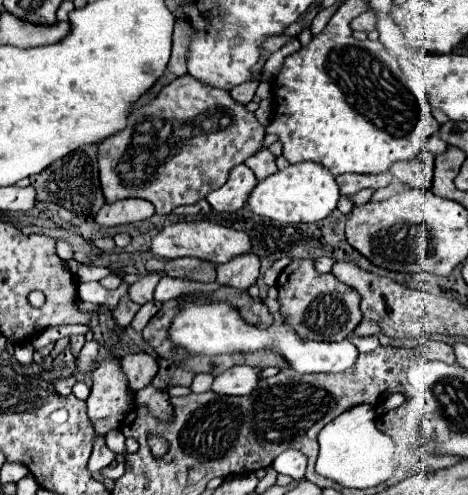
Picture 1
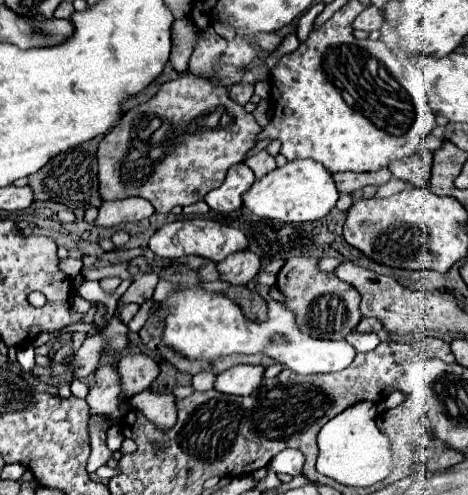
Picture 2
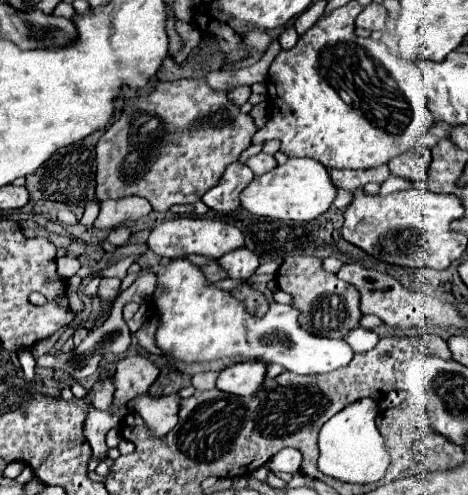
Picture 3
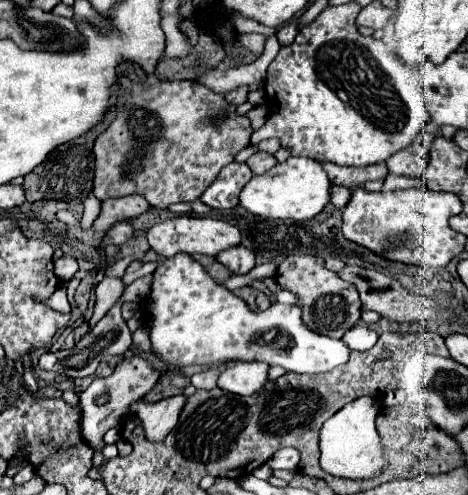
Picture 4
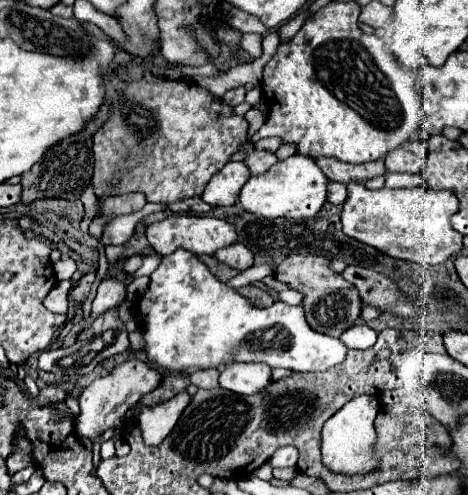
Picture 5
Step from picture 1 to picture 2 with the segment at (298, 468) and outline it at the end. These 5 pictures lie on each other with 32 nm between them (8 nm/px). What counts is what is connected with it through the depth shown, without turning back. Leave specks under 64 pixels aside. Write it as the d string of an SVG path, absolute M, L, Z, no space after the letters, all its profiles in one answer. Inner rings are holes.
M284 450L280 452L278 456L274 456L270 468L274 472L282 472L282 474L290 474L290 476L300 476L302 474L302 468L304 468L304 462L306 458L302 456L302 452L296 452L296 450Z

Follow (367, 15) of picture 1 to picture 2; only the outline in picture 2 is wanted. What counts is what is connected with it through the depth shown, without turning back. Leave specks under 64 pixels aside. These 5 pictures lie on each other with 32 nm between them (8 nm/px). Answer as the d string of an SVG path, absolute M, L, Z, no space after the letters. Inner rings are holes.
M368 6L360 16L356 16L356 20L352 22L352 28L372 32L372 30L378 30L380 28L382 20L384 20L382 12L376 10L376 6Z

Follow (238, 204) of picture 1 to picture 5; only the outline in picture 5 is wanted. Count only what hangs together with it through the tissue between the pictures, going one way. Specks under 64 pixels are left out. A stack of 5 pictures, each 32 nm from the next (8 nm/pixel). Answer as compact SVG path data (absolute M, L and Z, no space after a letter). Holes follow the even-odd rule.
M228 162L210 182L202 200L210 206L232 206L238 200L240 188L248 182L250 170L244 162Z

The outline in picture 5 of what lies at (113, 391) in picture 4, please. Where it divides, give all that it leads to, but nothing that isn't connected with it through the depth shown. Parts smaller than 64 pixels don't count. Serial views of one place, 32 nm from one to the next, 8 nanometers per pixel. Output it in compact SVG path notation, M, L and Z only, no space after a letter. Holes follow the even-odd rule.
M138 358L122 362L104 378L96 378L86 390L82 390L82 394L78 398L80 400L80 416L76 420L76 432L94 442L108 428L120 426L120 420L126 416L126 412L136 402L140 402L140 398L144 394L152 392L160 384L160 380L162 380L162 374Z

